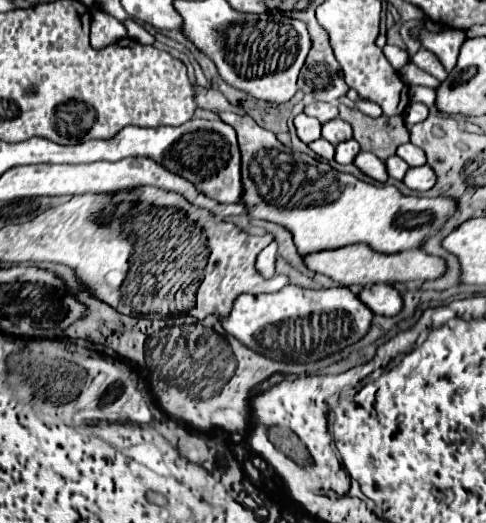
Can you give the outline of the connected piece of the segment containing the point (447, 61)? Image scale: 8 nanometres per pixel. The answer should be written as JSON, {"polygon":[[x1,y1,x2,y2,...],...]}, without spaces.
{"polygon":[[444,29,440,33,430,33,430,51,442,61,442,65,448,73,456,65,458,51,460,51,464,39,466,39,466,33,456,31,456,29]]}

